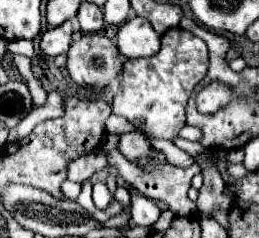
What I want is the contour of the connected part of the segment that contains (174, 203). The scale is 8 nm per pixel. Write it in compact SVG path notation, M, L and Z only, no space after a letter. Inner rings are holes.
M117 148L105 152L107 156L107 162L111 166L117 168L117 172L129 182L133 184L133 188L137 188L137 192L145 194L147 198L153 198L153 200L163 200L163 202L169 202L169 210L175 214L175 216L191 216L193 212L197 214L197 206L187 198L187 190L191 188L191 178L195 174L201 172L201 166L199 164L193 164L189 168L179 168L179 166L171 166L171 164L165 164L161 168L155 168L155 166L147 166L147 168L137 168L133 162L125 160L125 156L121 156L121 152Z

